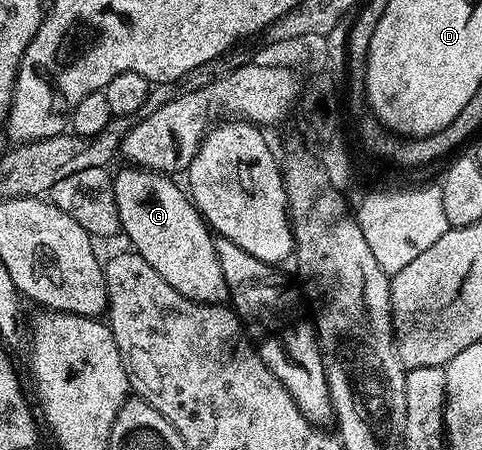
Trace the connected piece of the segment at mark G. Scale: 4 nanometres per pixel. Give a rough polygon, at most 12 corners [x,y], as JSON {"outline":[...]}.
{"outline":[[113,174],[123,234],[175,292],[229,289],[215,234],[170,175]]}

